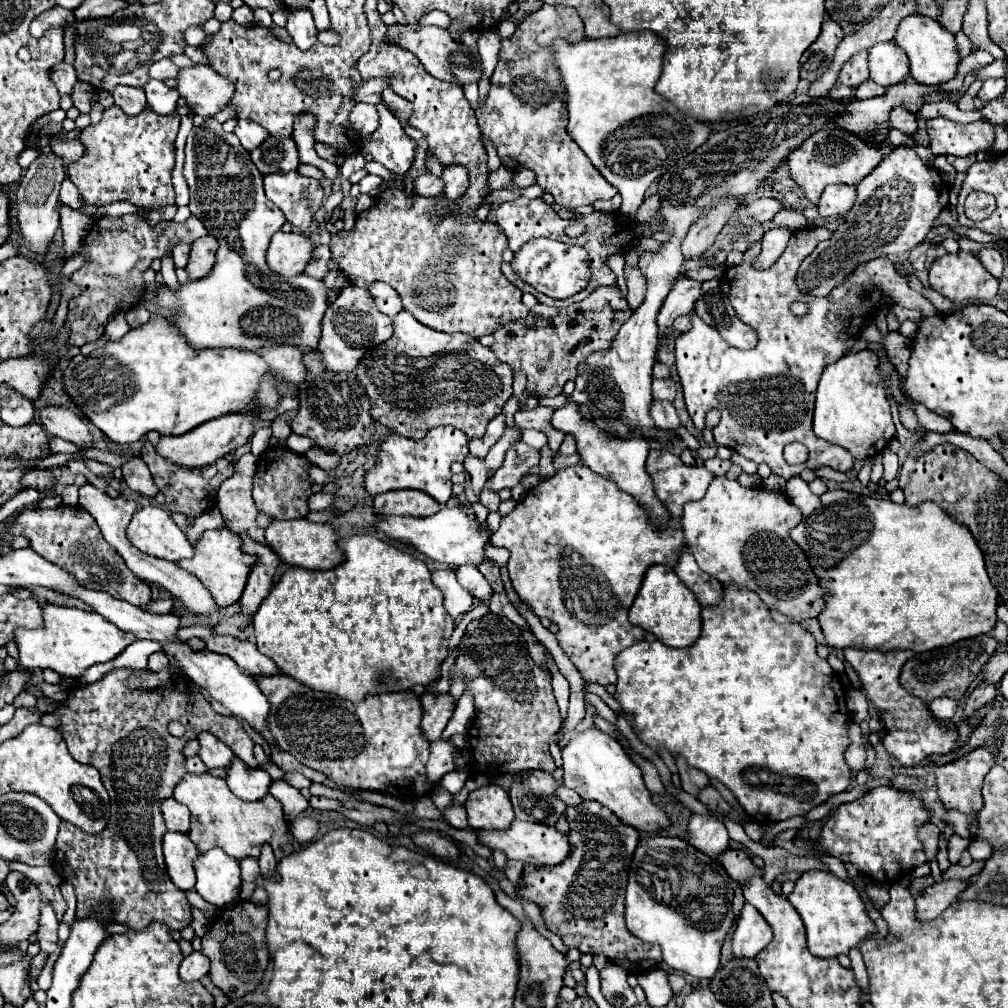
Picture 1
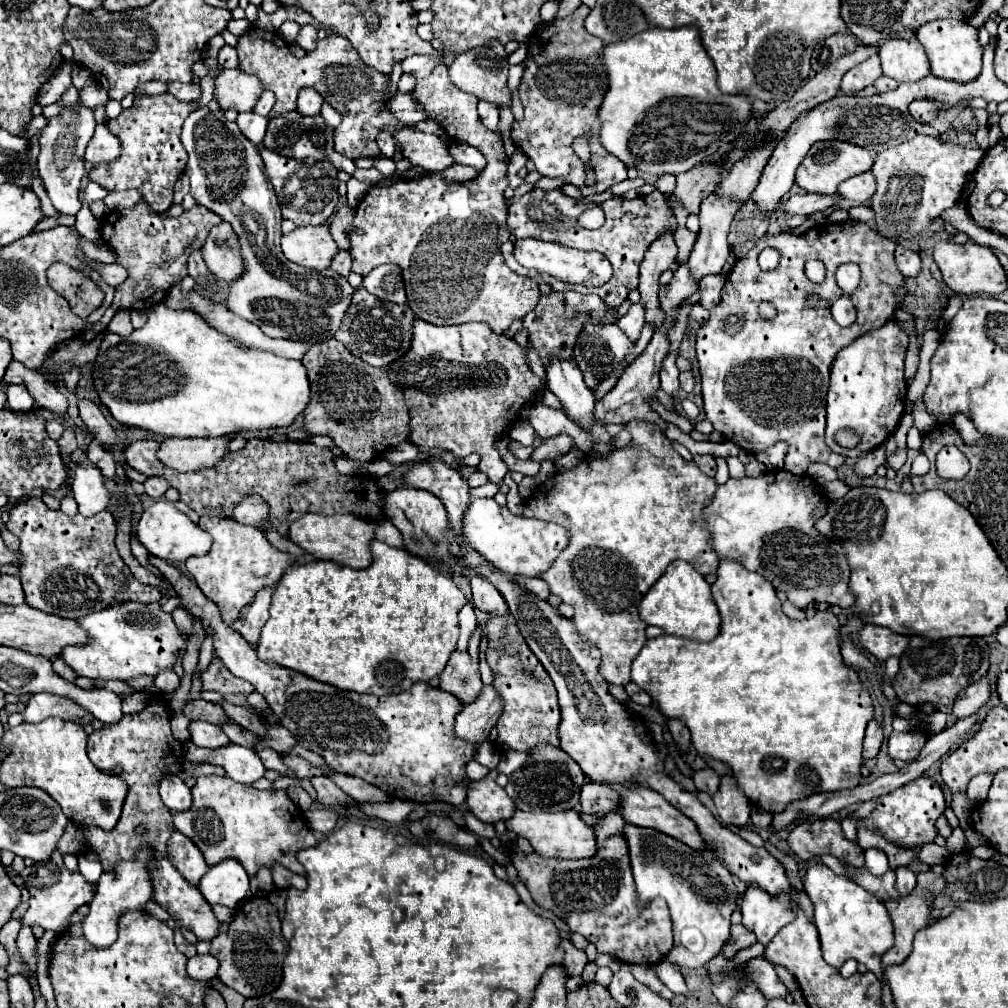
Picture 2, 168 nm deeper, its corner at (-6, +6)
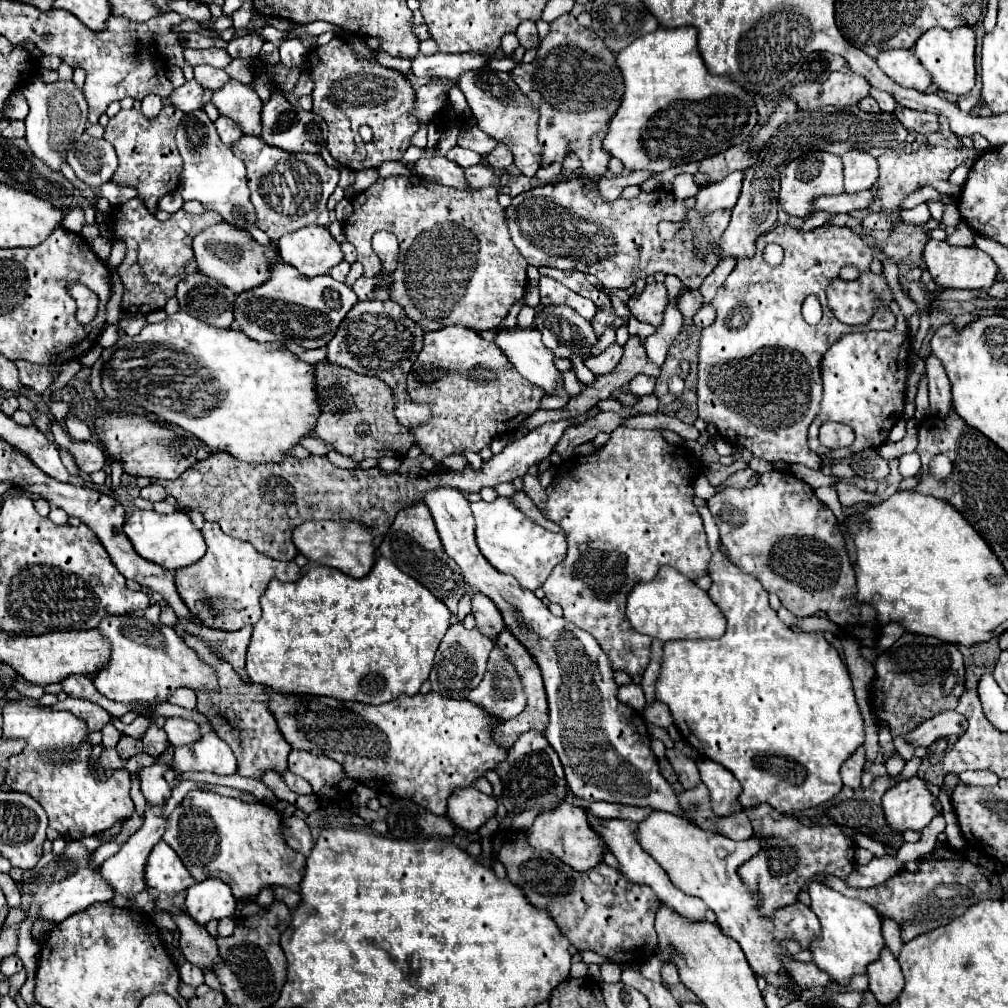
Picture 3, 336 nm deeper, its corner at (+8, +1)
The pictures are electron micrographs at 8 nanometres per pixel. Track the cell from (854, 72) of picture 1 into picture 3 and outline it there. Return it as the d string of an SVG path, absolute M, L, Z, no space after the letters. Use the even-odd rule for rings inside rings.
M834 73L824 83L804 81L788 91L788 95L798 101L800 109L808 111L816 111L826 105L846 109L850 105L856 105L868 93L870 83L866 83L866 79L862 79L858 73Z

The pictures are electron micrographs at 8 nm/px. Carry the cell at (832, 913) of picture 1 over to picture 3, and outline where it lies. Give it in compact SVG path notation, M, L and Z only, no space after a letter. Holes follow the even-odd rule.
M816 879L808 883L808 895L810 895L810 909L816 913L822 925L820 935L814 937L810 943L812 963L816 963L836 983L846 985L852 975L866 973L868 963L880 957L880 949L884 947L884 937L880 931L882 927L880 915L868 903L848 899Z

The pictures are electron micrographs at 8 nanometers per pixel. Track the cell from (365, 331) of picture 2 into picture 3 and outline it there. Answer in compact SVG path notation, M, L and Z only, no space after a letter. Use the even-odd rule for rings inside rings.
M358 301L340 323L334 339L328 343L328 359L336 365L348 367L362 375L376 375L386 381L396 397L396 419L404 427L414 427L430 419L426 405L410 403L406 391L406 375L412 369L412 361L422 349L424 331L404 315L394 301Z

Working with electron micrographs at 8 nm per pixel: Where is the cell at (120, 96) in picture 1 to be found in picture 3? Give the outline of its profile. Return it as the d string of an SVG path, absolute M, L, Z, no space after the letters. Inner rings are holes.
M146 95L146 99L142 99L142 113L146 117L156 117L162 109L162 99L158 95Z

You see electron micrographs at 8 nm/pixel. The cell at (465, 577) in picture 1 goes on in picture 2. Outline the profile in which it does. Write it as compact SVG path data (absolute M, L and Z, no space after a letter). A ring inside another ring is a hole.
M470 574L470 586L472 586L472 604L478 610L488 612L492 616L508 614L508 606L504 602L504 598L490 582L486 582L478 574Z

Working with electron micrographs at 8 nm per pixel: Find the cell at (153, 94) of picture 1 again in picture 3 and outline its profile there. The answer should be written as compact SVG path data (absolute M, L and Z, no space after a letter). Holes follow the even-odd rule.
M186 81L182 87L174 89L166 101L184 113L192 113L202 107L202 91L204 89L196 81Z

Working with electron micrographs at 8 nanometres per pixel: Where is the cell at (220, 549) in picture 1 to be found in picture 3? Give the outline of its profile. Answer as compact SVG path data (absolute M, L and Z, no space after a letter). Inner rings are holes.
M206 521L202 527L204 541L208 545L206 555L194 565L176 571L176 589L188 609L202 619L206 627L218 627L224 631L238 631L244 625L254 625L260 617L260 597L272 577L282 581L296 581L300 567L294 561L274 561L258 553L250 543L232 539L220 531L218 523Z

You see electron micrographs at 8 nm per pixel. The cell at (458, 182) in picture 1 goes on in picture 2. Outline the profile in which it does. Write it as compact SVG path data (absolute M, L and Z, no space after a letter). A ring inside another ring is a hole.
M452 140L452 142L450 142L450 150L452 150L452 156L456 158L458 164L466 164L466 166L484 170L484 166L486 166L486 158L484 158L484 154L482 154L480 150L476 150L474 146Z

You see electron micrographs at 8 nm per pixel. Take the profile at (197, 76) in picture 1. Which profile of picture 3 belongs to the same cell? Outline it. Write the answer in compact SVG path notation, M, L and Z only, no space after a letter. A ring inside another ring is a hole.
M230 79L222 89L214 91L212 103L220 115L230 117L246 135L260 135L262 99L250 85Z

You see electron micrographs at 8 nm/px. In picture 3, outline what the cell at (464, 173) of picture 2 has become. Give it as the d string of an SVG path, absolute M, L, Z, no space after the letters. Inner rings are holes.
M482 163L464 169L464 177L466 177L466 183L468 183L472 189L476 189L476 187L486 187L486 185L490 185L490 183L494 181L492 169L484 167Z

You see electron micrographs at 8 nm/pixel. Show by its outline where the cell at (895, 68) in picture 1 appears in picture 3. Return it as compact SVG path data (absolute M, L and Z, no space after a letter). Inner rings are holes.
M886 49L880 51L876 57L878 67L902 87L926 91L930 87L930 75L920 65L920 61L914 57L910 49Z

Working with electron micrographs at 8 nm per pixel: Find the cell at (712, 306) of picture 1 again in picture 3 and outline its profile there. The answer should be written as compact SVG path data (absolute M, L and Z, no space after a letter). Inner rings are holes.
M686 289L686 293L680 299L682 315L688 319L692 319L700 311L702 305L704 305L704 299L702 299L702 293L698 289Z

